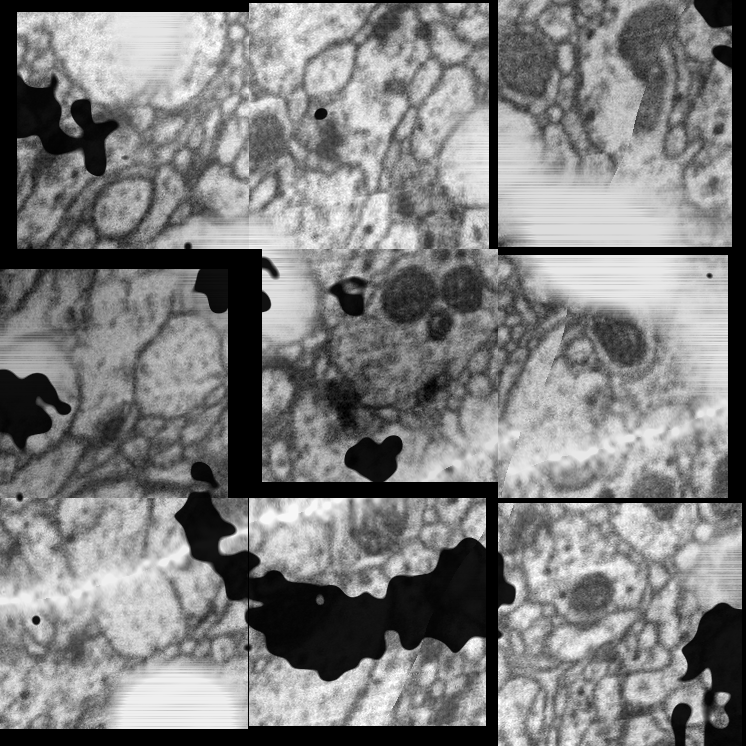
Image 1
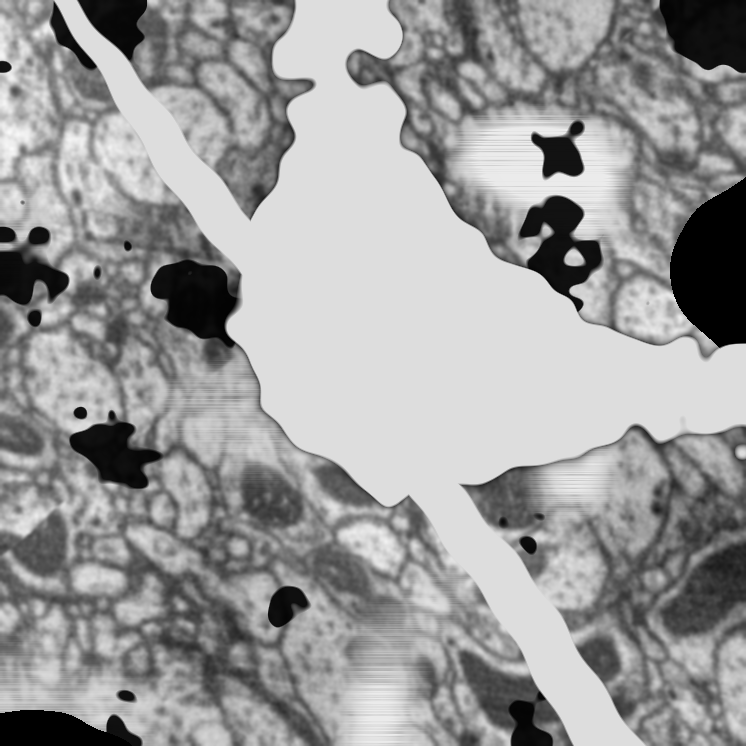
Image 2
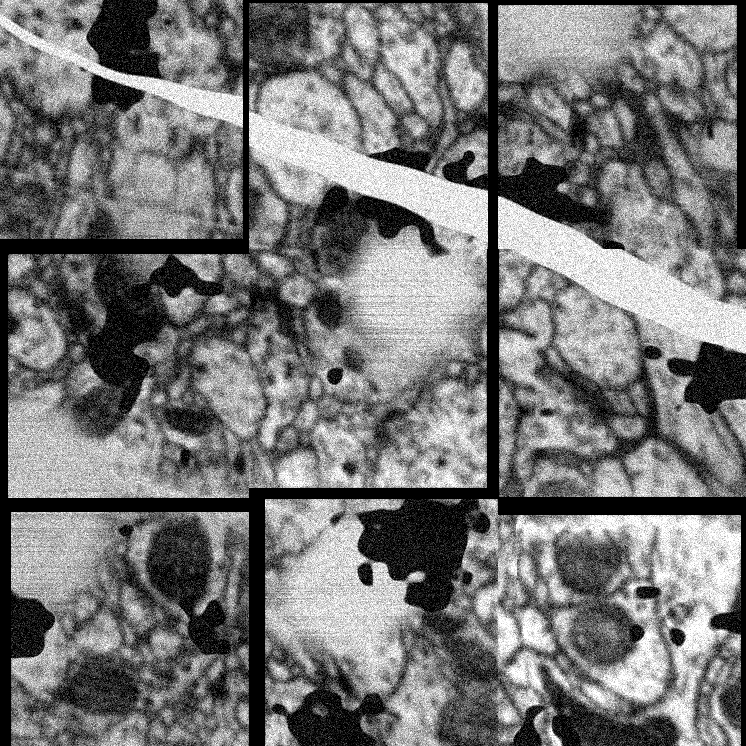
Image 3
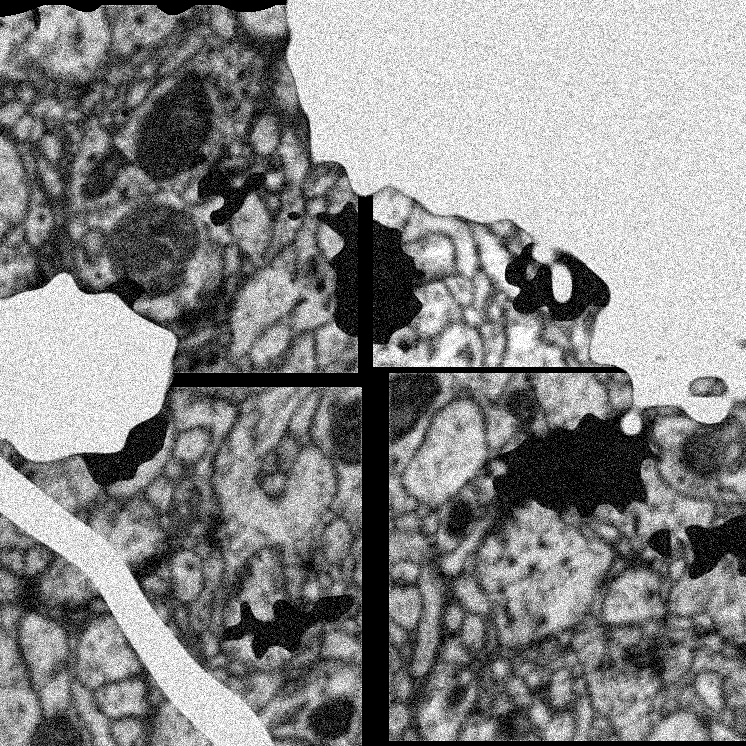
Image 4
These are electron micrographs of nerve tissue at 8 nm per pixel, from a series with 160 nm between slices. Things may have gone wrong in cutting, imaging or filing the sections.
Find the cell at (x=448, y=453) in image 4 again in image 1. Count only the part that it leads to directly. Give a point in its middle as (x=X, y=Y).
(x=558, y=404)

